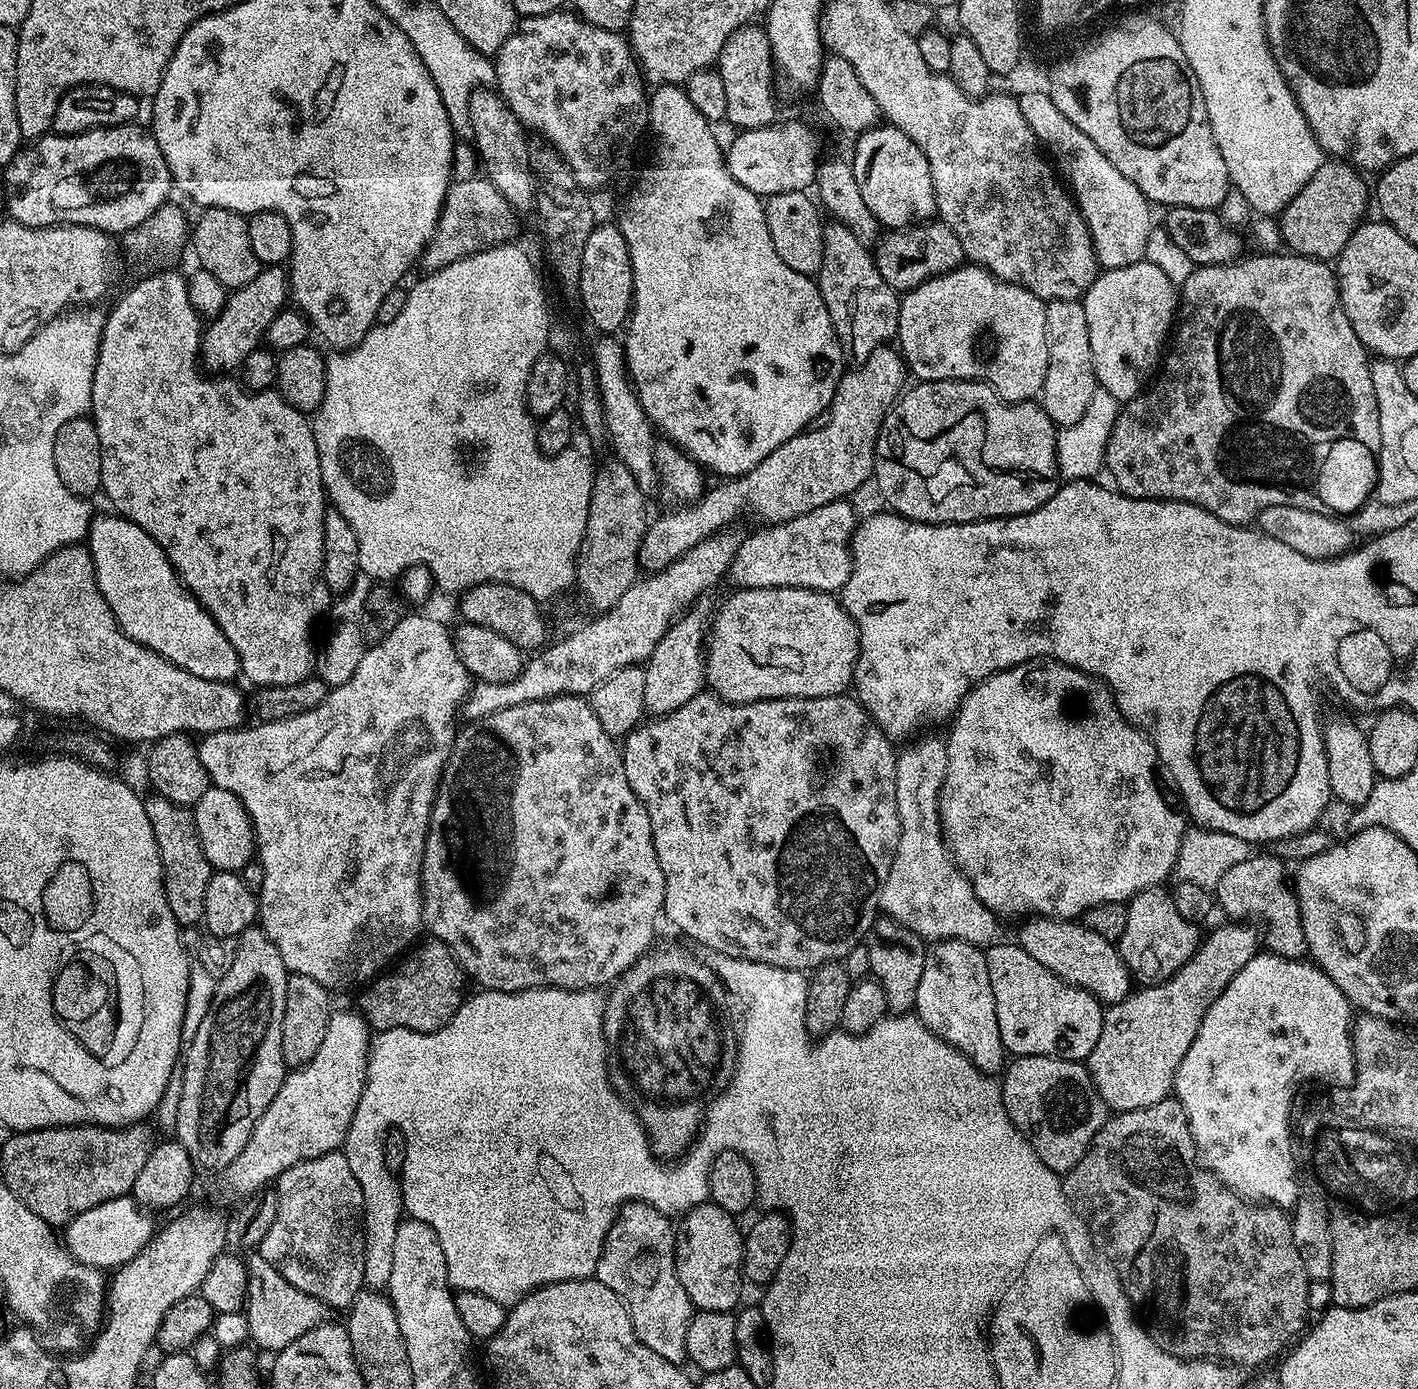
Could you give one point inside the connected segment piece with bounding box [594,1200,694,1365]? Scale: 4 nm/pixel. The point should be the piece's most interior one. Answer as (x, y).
(638, 1262)

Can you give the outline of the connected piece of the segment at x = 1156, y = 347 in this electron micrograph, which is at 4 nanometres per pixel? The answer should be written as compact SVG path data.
M1143 259L1130 266L1101 271L1084 293L1082 303L1086 310L1086 326L1090 330L1090 350L1096 367L1097 385L1114 394L1116 400L1121 402L1133 400L1145 391L1146 385L1153 379L1161 363L1166 341L1178 316L1177 285L1172 284L1170 278L1158 266Z

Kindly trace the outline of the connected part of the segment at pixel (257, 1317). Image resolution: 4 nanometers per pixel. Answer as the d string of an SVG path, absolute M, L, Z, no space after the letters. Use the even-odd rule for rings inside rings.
M258 1254L247 1257L248 1294L246 1297L246 1315L249 1324L250 1340L257 1349L265 1348L269 1354L281 1352L290 1342L302 1338L311 1328L325 1323L326 1306L318 1298L298 1290L298 1286L290 1286L266 1258Z

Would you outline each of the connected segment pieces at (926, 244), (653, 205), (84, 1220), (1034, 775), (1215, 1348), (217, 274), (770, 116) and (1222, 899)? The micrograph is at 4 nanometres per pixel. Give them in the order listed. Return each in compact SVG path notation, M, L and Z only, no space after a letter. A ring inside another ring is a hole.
M936 218L931 222L917 224L903 230L892 230L879 241L875 249L878 274L886 278L886 282L898 294L903 294L922 286L926 281L936 276L961 267L966 257L962 250L962 242L958 242L958 234L950 230L943 220ZM888 236L888 237L887 237ZM880 248L880 249L879 249Z
M679 84L659 85L648 101L648 122L650 132L656 135L656 161L641 174L636 189L629 194L618 217L622 238L626 238L626 246L630 250L634 274L632 306L622 336L628 378L645 415L659 431L661 428L668 435L665 437L670 438L671 443L709 473L717 472L720 478L739 478L754 470L762 458L778 450L782 442L815 425L831 409L836 387L846 371L846 357L836 337L834 322L830 322L830 310L826 310L819 283L811 276L798 274L798 270L790 270L790 266L778 258L778 250L774 250L774 242L770 242L770 230L766 230L764 200L746 190L742 182L734 182L725 149L712 133L713 125L698 114L687 91Z
M131 1195L119 1196L85 1212L75 1213L66 1225L65 1232L68 1233L62 1240L76 1260L101 1270L115 1270L133 1260L152 1241L154 1227L147 1215L151 1216Z
M1043 659L1039 663L1032 662L1019 664L1013 668L1002 670L998 674L994 674L990 678L986 678L976 687L971 688L968 695L965 696L959 708L956 709L951 717L952 733L946 736L948 746L948 773L944 779L944 788L940 792L940 823L944 829L944 843L948 845L948 852L952 855L952 861L958 866L958 870L970 882L970 886L974 890L974 894L978 894L978 898L985 904L990 911L996 913L997 917L1004 916L1020 916L1019 918L1055 918L1058 920L1072 920L1073 918L1083 917L1086 910L1090 910L1094 906L1098 906L1102 902L1127 902L1133 896L1137 896L1139 892L1143 892L1146 888L1160 886L1165 883L1167 876L1173 875L1176 867L1176 859L1178 858L1178 846L1182 846L1182 838L1186 831L1185 817L1175 812L1170 805L1164 801L1164 796L1160 793L1160 788L1156 785L1156 768L1158 769L1158 757L1156 748L1152 745L1152 737L1147 732L1135 728L1129 720L1124 717L1118 710L1116 700L1112 697L1112 691L1108 689L1107 684L1103 680L1098 680L1094 676L1087 676L1084 672L1079 672L1077 668L1071 668L1065 664L1059 664L1056 660Z
M1169 1098L1142 1110L1109 1115L1102 1130L1098 1130L1094 1142L1090 1142L1086 1154L1066 1173L1063 1181L1064 1193L1070 1206L1074 1206L1076 1213L1084 1219L1084 1225L1090 1230L1094 1246L1112 1263L1114 1270L1118 1270L1120 1285L1124 1287L1124 1293L1131 1300L1133 1309L1138 1310L1144 1329L1166 1354L1176 1356L1179 1360L1210 1359L1227 1362L1241 1369L1256 1368L1267 1360L1275 1361L1289 1347L1290 1341L1305 1331L1304 1319L1308 1316L1310 1281L1306 1274L1306 1266L1302 1266L1302 1258L1298 1258L1298 1250L1294 1246L1289 1213L1282 1208L1261 1206L1259 1203L1245 1200L1243 1196L1237 1196L1231 1188L1227 1188L1217 1176L1213 1176L1204 1167L1198 1159L1198 1149L1192 1140L1192 1131L1179 1100Z
M206 208L199 214L201 216L194 220L190 228L190 244L192 240L192 248L196 251L197 258L200 259L199 267L203 271L214 274L214 278L218 278L218 282L225 290L241 288L254 282L254 278L258 278L258 274L262 271L262 265L258 258L254 258L254 250L250 247L247 219L241 213L231 212L225 208Z
M745 26L736 31L720 51L718 71L726 90L726 120L733 124L733 129L765 128L767 124L777 123L776 92L772 89L772 76L774 80L774 65L772 62L772 47L768 37L767 27Z
M1253 854L1250 858L1246 858L1246 862L1238 862L1238 866L1233 866L1231 870L1226 870L1226 874L1222 874L1222 882L1218 882L1218 886L1214 890L1214 900L1219 907L1220 904L1224 907L1224 912L1228 915L1225 917L1231 918L1233 921L1261 920L1264 923L1262 944L1267 951L1291 960L1299 960L1307 953L1308 943L1306 934L1302 930L1302 918L1300 917L1300 907L1296 901L1296 893L1290 887L1289 877L1288 880L1284 877L1284 868L1286 868L1285 861L1279 860L1277 856Z

